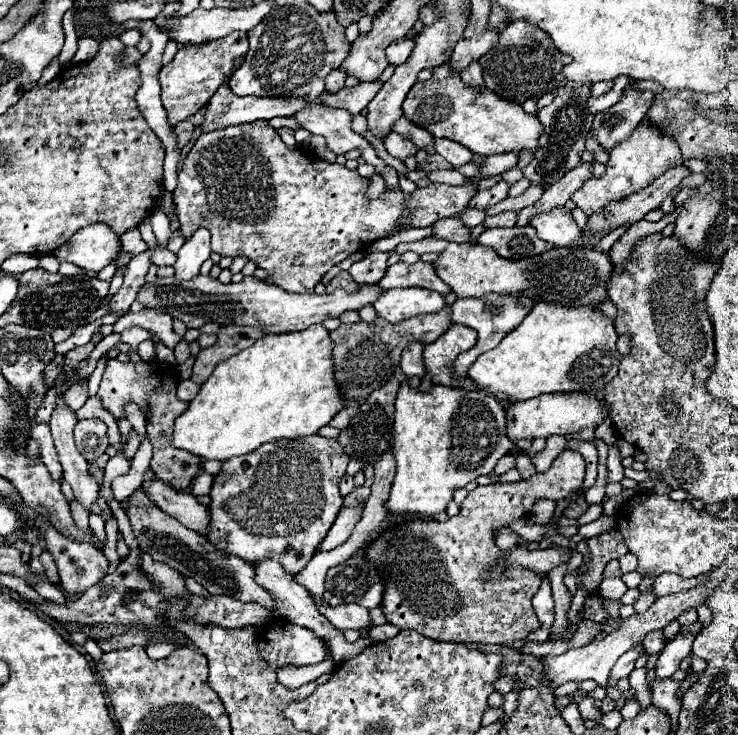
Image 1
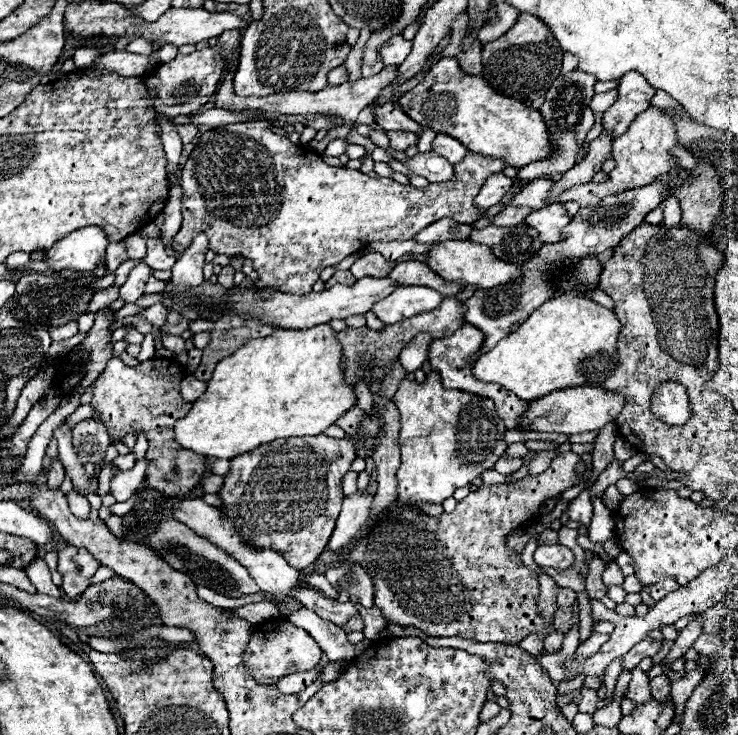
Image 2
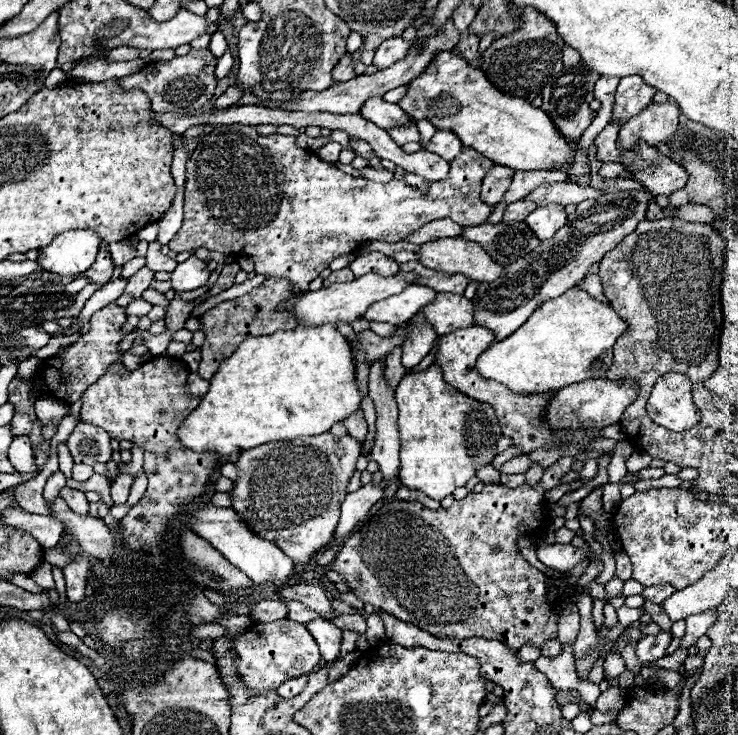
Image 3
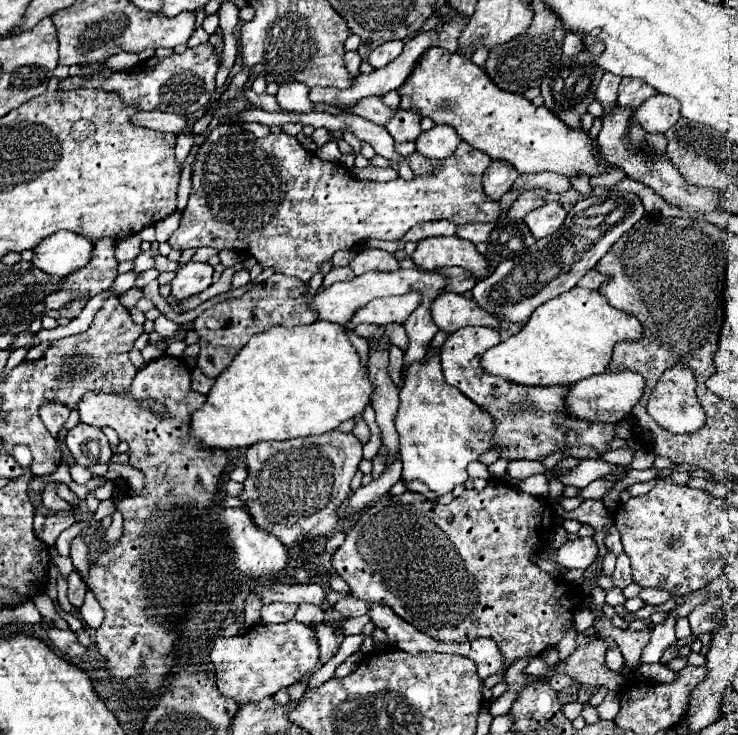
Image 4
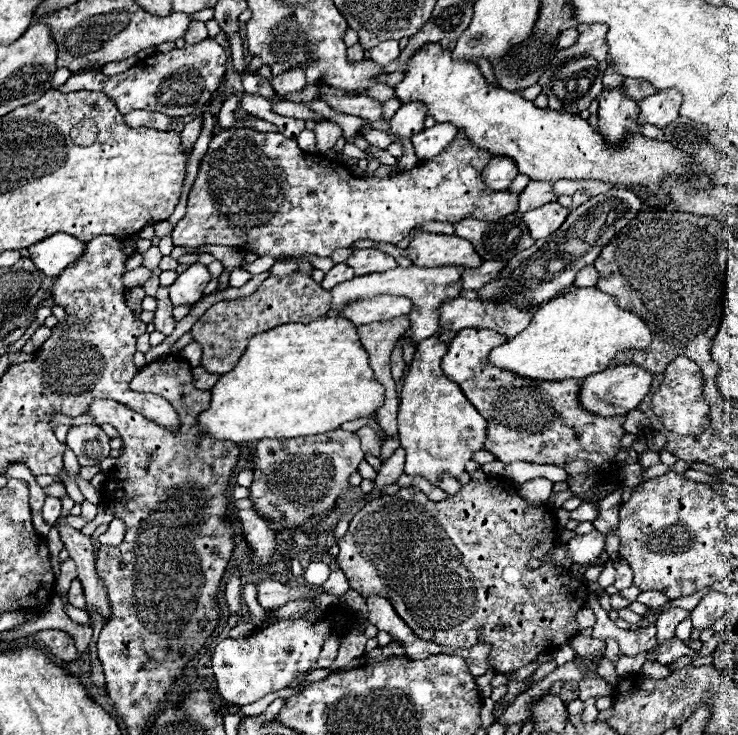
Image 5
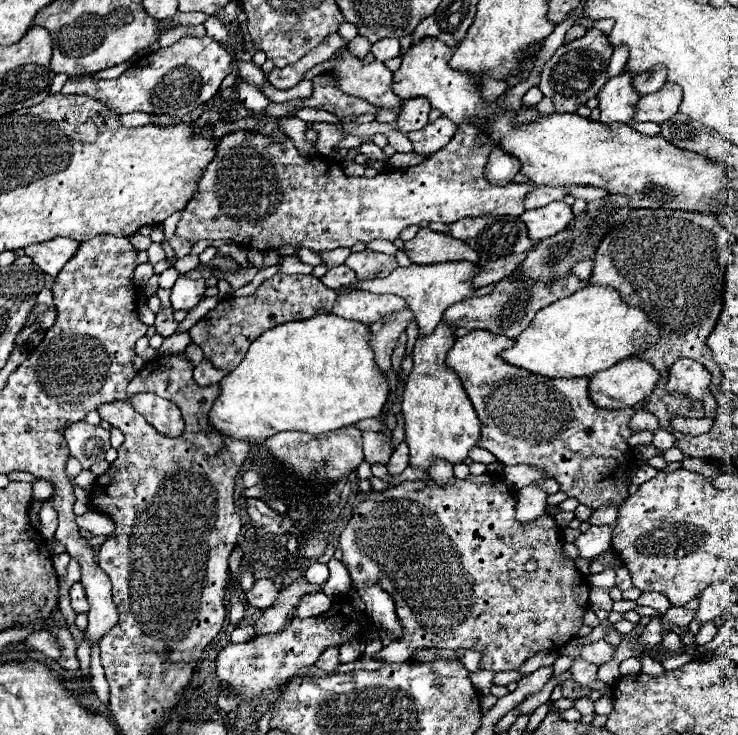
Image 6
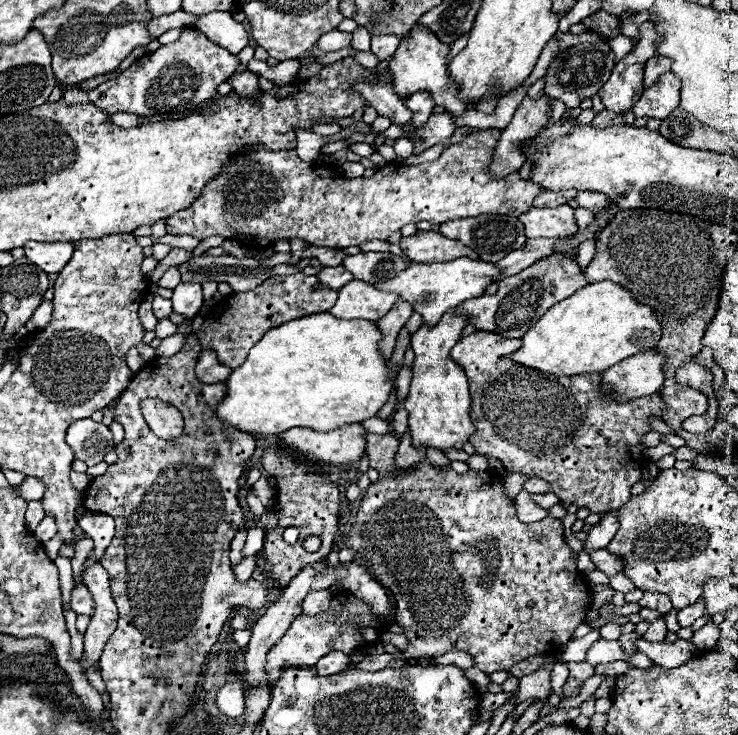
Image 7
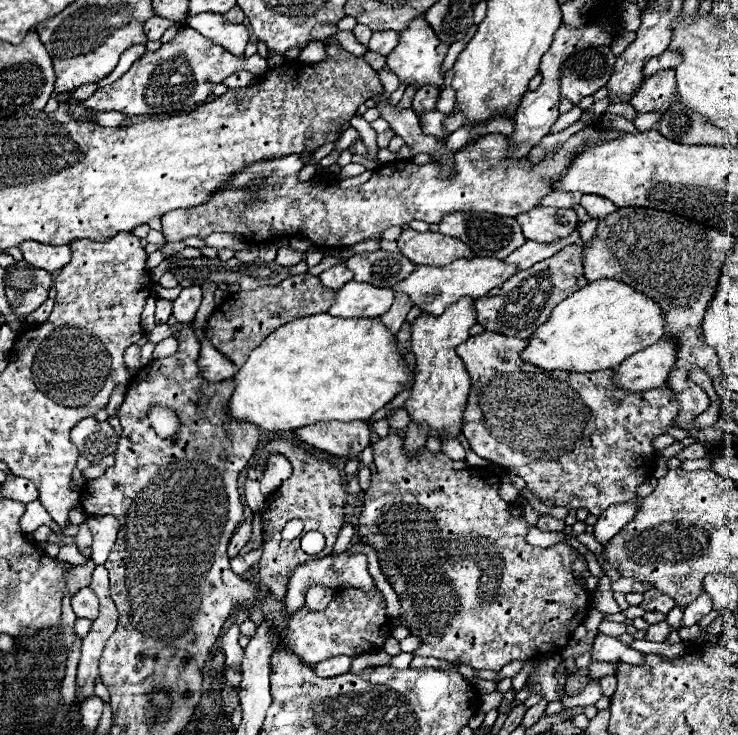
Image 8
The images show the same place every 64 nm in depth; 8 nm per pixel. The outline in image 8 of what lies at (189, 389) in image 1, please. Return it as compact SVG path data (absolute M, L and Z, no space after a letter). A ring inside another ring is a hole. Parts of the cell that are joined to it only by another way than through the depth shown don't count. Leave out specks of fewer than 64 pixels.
M194 326L193 330L202 342L202 350L200 350L200 358L198 358L200 374L210 382L222 382L222 380L232 378L238 372L238 366L228 362L216 348L212 348L212 344L204 338L204 331L201 328Z

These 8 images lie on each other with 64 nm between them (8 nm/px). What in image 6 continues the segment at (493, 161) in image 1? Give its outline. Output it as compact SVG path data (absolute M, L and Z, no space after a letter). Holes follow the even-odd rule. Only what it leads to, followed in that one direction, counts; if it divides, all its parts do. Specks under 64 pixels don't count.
M460 124L456 136L436 156L426 158L418 166L388 170L372 178L346 176L342 166L330 158L304 158L298 154L294 142L276 142L270 136L256 132L236 130L222 136L216 142L216 156L206 166L204 176L198 182L198 190L182 210L182 218L176 226L176 236L190 240L222 240L242 246L246 240L248 250L280 250L282 246L308 248L314 252L350 248L356 242L372 240L396 240L400 232L420 222L444 222L452 224L466 216L520 216L524 212L524 198L532 190L530 184L506 184L494 186L484 180L484 166L488 162L492 142L480 134L480 128L472 124Z

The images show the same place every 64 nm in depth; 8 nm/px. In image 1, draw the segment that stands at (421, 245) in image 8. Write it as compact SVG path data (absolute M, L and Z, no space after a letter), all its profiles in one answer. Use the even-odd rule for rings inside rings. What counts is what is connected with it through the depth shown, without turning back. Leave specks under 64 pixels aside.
M450 242L442 256L434 262L438 276L456 292L458 298L482 298L484 294L526 296L530 300L564 304L564 306L592 306L598 308L608 300L608 282L612 278L612 262L608 254L592 248L552 248L536 258L520 262L502 260L492 248L480 244Z

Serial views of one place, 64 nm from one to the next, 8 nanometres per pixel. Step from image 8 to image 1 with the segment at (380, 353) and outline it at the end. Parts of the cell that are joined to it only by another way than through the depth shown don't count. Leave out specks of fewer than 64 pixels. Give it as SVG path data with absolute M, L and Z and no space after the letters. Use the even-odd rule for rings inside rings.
M314 324L302 332L262 336L250 348L234 354L214 368L212 376L200 386L200 392L188 404L188 410L176 418L172 446L206 460L230 460L234 456L254 452L264 442L316 434L336 416L336 412L344 408L338 386L334 384L330 354L332 342L328 330L320 324Z

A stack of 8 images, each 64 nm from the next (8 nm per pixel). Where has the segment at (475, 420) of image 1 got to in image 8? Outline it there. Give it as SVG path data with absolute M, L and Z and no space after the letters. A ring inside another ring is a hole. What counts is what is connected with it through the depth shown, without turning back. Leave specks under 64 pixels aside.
M461 298L456 304L448 306L438 318L422 312L412 326L412 352L416 354L416 372L412 394L404 402L404 408L408 410L412 422L426 424L428 436L434 436L440 442L458 438L462 434L462 412L470 394L470 376L462 360L456 356L454 348L470 338L468 330L476 324L473 301L473 298Z

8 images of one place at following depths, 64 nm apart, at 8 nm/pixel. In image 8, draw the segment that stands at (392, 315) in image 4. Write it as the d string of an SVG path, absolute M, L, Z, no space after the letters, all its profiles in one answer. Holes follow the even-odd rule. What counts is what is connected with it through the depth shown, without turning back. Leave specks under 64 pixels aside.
M352 280L336 290L336 302L330 306L328 314L338 318L378 318L388 312L392 302L392 290Z

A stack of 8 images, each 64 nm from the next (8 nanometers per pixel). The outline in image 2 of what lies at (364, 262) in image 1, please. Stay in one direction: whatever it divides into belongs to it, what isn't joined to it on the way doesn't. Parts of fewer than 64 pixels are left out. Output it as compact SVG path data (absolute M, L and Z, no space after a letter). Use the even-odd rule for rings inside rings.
M370 252L364 254L358 262L352 264L350 272L360 280L364 276L376 276L376 278L386 278L390 274L392 266L388 264L388 260L380 254L380 252Z

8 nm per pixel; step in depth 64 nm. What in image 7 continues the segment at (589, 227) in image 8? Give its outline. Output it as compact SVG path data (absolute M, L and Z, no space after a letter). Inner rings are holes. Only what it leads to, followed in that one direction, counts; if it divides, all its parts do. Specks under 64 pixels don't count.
M578 206L574 210L574 214L577 220L579 231L585 230L586 228L588 228L588 226L591 226L594 223L594 215L588 209ZM592 238L588 240L584 246L580 246L580 250L578 250L578 266L580 266L580 270L582 270L582 272L588 268L590 260L592 260L594 256L595 243L596 239Z

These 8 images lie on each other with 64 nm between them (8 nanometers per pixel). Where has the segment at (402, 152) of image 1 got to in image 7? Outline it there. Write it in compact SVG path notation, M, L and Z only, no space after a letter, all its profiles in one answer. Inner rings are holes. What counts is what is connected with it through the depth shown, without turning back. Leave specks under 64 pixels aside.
M416 92L406 100L406 106L412 112L410 124L414 128L420 128L422 124L428 122L432 108L434 108L434 102L432 102L432 96L428 96L428 92Z

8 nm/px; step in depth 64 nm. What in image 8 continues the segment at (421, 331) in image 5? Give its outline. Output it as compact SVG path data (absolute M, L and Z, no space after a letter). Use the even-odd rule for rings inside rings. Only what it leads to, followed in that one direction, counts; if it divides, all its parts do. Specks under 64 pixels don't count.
M460 258L454 260L448 266L416 266L412 274L408 274L404 280L394 284L390 290L400 290L408 294L414 306L418 306L422 312L440 316L450 304L458 302L460 298L480 298L486 296L488 290L502 286L510 276L516 274L516 266L504 264L502 260L494 258Z

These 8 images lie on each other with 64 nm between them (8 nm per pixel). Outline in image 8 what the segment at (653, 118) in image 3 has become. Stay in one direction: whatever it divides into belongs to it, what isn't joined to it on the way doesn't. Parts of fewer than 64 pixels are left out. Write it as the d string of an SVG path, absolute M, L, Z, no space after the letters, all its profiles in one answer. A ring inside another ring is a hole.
M674 70L656 72L656 76L644 78L640 90L630 100L636 112L658 112L658 114L664 114L668 108L672 108L674 102L678 102Z

